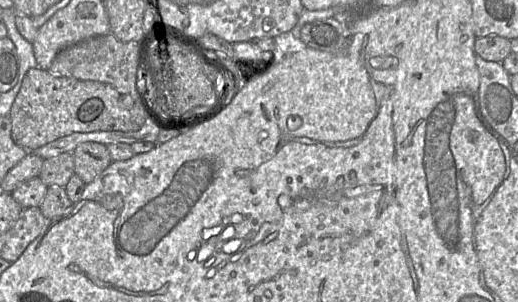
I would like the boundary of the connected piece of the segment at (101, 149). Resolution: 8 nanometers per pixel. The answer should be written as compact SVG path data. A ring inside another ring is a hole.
M86 141L77 145L72 152L74 173L85 183L92 182L112 162L105 144Z

